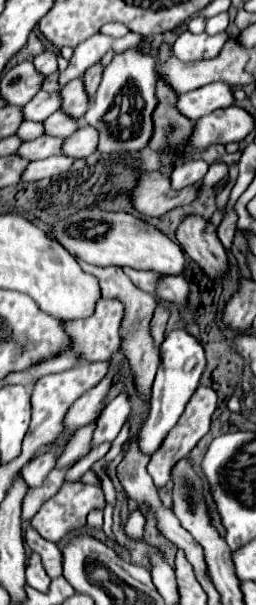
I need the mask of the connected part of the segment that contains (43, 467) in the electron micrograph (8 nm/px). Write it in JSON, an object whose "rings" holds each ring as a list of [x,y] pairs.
{"rings":[[[56,442],[50,444],[50,448],[48,448],[46,454],[42,454],[40,458],[28,462],[28,464],[20,470],[20,474],[22,474],[22,478],[26,480],[28,486],[40,486],[42,480],[46,478],[46,474],[54,468],[54,464],[56,464],[56,460],[58,460],[58,456],[54,454],[54,446],[56,446]]]}

